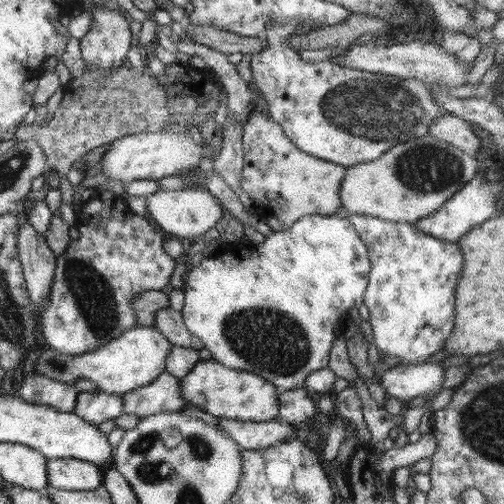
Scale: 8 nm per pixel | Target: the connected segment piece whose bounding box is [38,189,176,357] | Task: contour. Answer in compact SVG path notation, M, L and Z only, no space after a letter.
M96 190L87 201L81 202L76 214L78 239L71 240L62 256L57 256L54 285L49 304L39 308L42 334L55 352L78 357L109 344L110 340L137 326L133 299L149 290L161 290L170 285L176 268L175 258L164 251L164 242L171 236L158 232L144 216L134 214L122 195L112 191Z

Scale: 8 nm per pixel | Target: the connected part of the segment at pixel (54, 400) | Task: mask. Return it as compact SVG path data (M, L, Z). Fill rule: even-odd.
M35 374L23 378L18 396L29 403L72 413L78 402L78 392L79 390L74 385Z

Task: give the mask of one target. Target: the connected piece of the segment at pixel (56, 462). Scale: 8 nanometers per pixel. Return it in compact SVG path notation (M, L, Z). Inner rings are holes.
M56 458L48 460L48 485L60 490L96 490L104 480L104 468L84 460Z

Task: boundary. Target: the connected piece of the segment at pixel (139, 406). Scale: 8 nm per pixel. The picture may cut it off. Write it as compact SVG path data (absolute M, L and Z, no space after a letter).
M168 371L162 372L156 380L122 395L124 415L137 415L140 419L160 412L182 411L189 408L182 395L180 379Z

